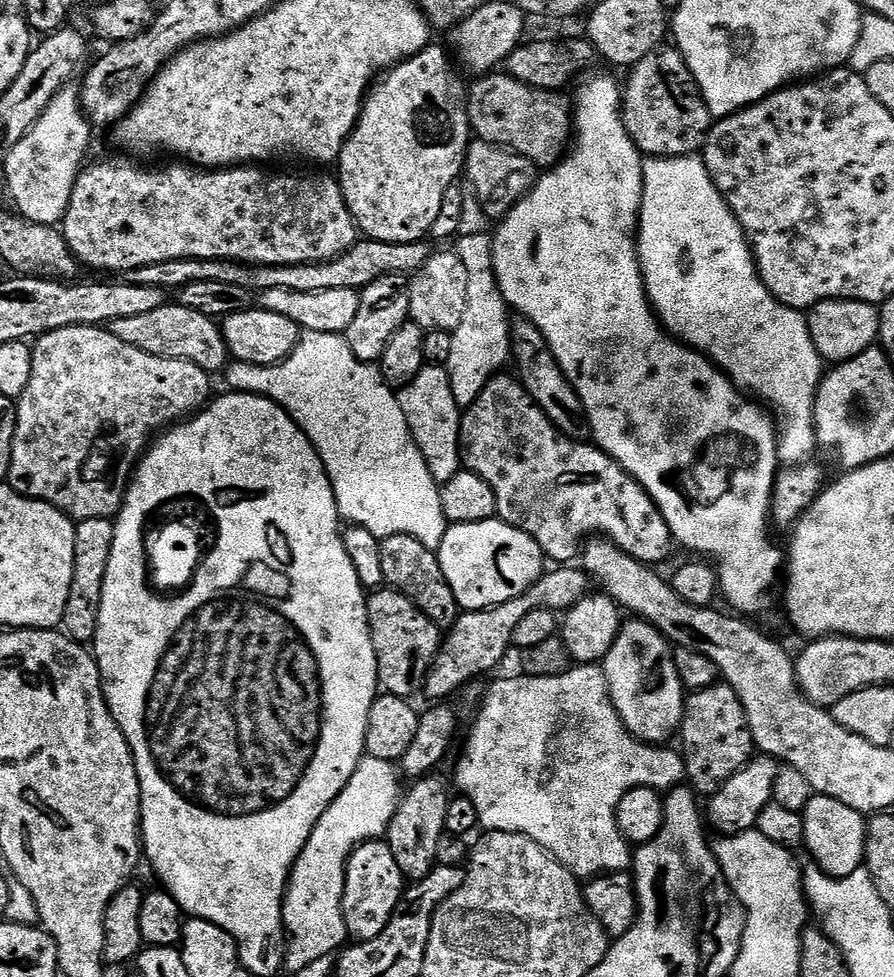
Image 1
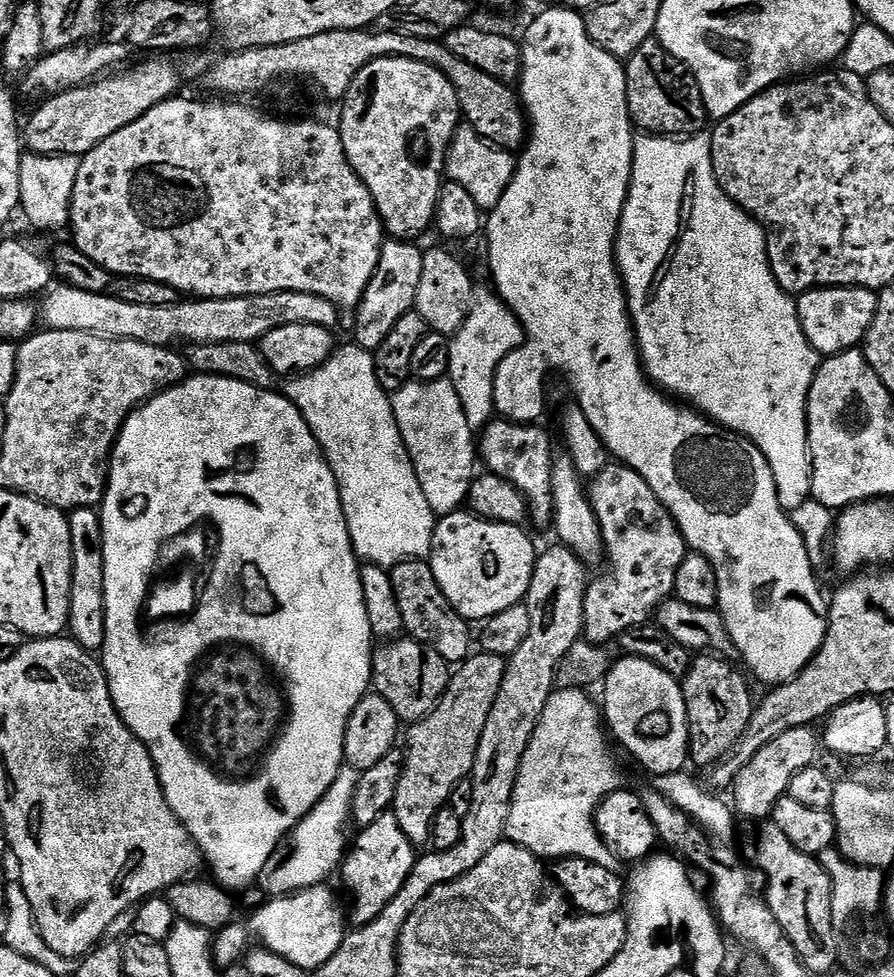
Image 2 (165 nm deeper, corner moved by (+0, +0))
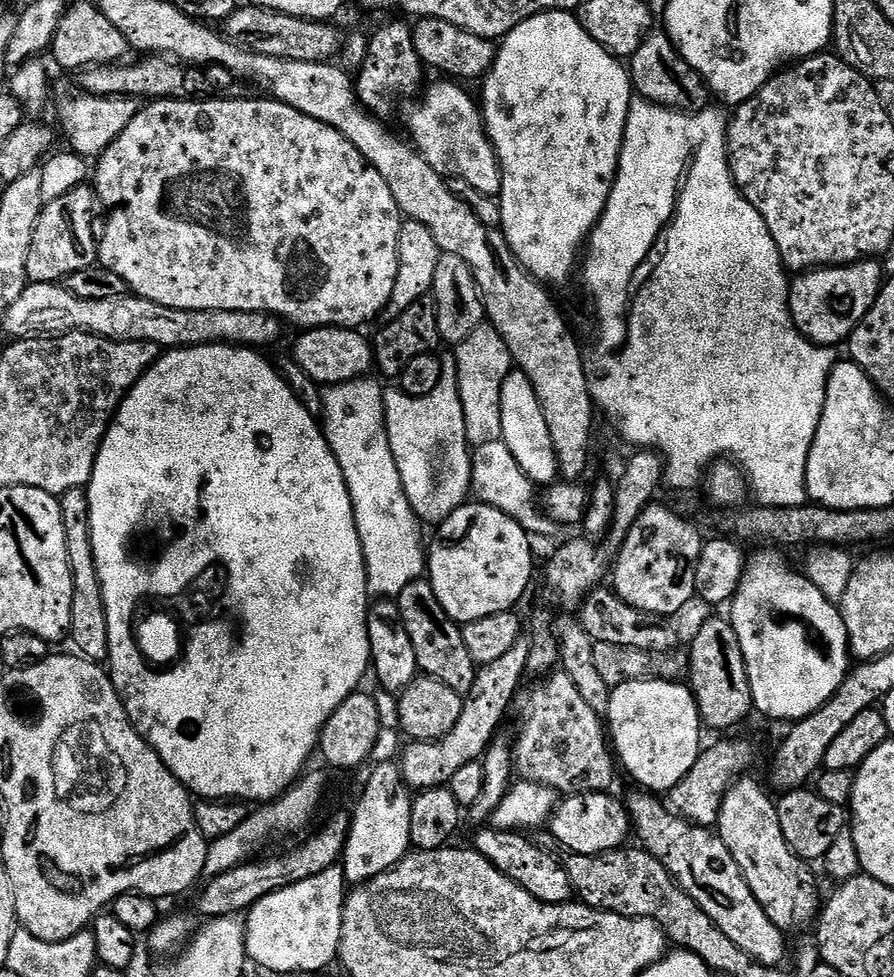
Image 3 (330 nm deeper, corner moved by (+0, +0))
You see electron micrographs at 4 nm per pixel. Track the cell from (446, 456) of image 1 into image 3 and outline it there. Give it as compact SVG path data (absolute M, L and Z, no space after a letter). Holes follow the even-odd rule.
M440 356L442 362L442 382L425 396L411 396L401 392L399 387L389 387L384 393L384 425L390 438L390 450L394 450L394 462L398 462L398 472L402 474L402 484L406 496L410 498L412 509L425 525L443 524L454 510L458 510L469 499L468 491L474 488L473 449L466 438L466 418L462 410L460 387L456 381L456 357Z

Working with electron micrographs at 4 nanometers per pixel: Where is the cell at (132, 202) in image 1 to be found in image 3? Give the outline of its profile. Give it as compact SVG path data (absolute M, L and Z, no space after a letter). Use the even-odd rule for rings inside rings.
M154 100L145 103L136 117L118 134L118 138L94 164L96 184L94 192L113 212L108 225L103 225L98 240L98 263L106 270L114 270L126 281L135 295L159 306L174 310L242 310L268 312L281 321L297 324L297 329L350 328L359 329L379 317L392 300L394 282L398 278L400 261L400 225L402 213L396 204L386 178L378 174L373 164L338 130L286 106L280 100Z

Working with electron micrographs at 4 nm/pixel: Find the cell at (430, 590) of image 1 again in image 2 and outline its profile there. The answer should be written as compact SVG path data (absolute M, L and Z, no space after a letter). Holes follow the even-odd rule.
M427 559L404 560L392 569L394 594L398 594L398 607L402 609L404 632L420 644L430 646L442 654L449 666L459 666L473 651L472 632L469 621L450 606L446 594L442 594L442 586L438 586L438 578L434 578L434 570Z

